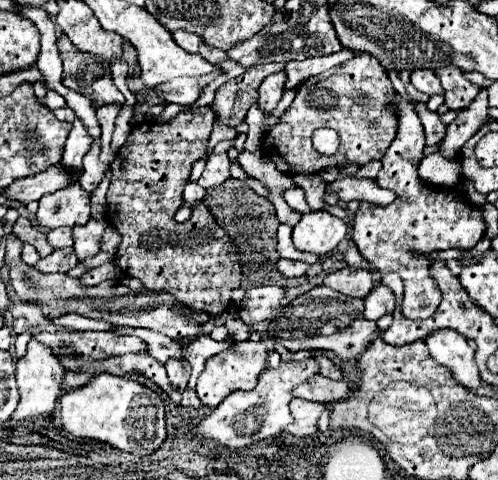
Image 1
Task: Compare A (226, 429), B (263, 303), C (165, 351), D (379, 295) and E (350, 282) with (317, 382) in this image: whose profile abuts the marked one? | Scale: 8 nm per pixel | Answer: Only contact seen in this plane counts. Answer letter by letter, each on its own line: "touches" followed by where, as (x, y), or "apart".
A: touches (301, 383)
B: apart
C: apart
D: apart
E: apart

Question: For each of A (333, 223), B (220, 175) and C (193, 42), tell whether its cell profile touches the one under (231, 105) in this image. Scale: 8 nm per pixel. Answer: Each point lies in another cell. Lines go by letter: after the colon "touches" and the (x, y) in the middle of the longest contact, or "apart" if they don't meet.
A: apart
B: apart
C: apart

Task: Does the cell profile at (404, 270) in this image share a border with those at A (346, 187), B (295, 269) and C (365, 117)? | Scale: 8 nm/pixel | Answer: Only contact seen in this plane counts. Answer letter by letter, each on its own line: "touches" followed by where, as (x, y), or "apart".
A: touches (383, 188)
B: apart
C: touches (397, 127)

